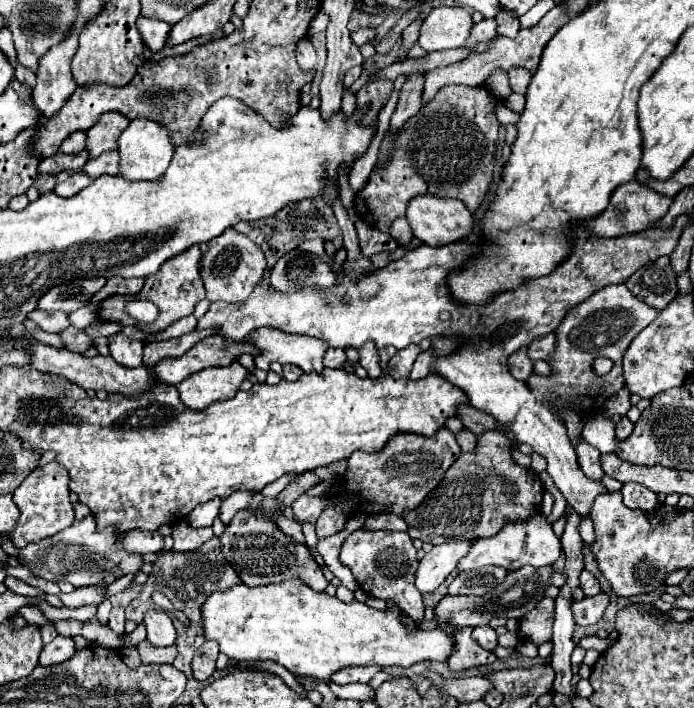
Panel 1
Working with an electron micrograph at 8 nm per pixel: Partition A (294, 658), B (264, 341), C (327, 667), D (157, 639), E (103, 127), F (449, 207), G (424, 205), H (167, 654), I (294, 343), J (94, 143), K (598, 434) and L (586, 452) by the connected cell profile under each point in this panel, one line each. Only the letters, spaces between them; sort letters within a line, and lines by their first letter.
A C
B I
D
E J
F G
H
K
L

